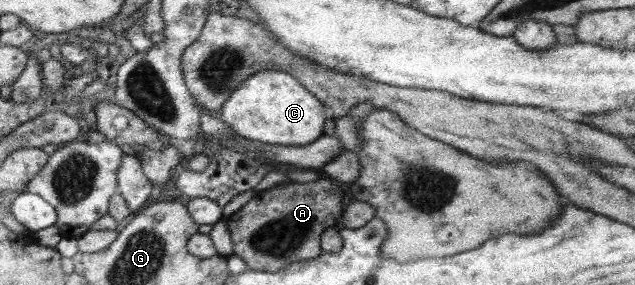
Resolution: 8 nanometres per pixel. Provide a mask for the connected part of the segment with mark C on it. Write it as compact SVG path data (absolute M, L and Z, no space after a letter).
M262 70L245 80L218 115L233 132L249 140L281 146L305 146L323 133L325 108L296 78L280 70Z

